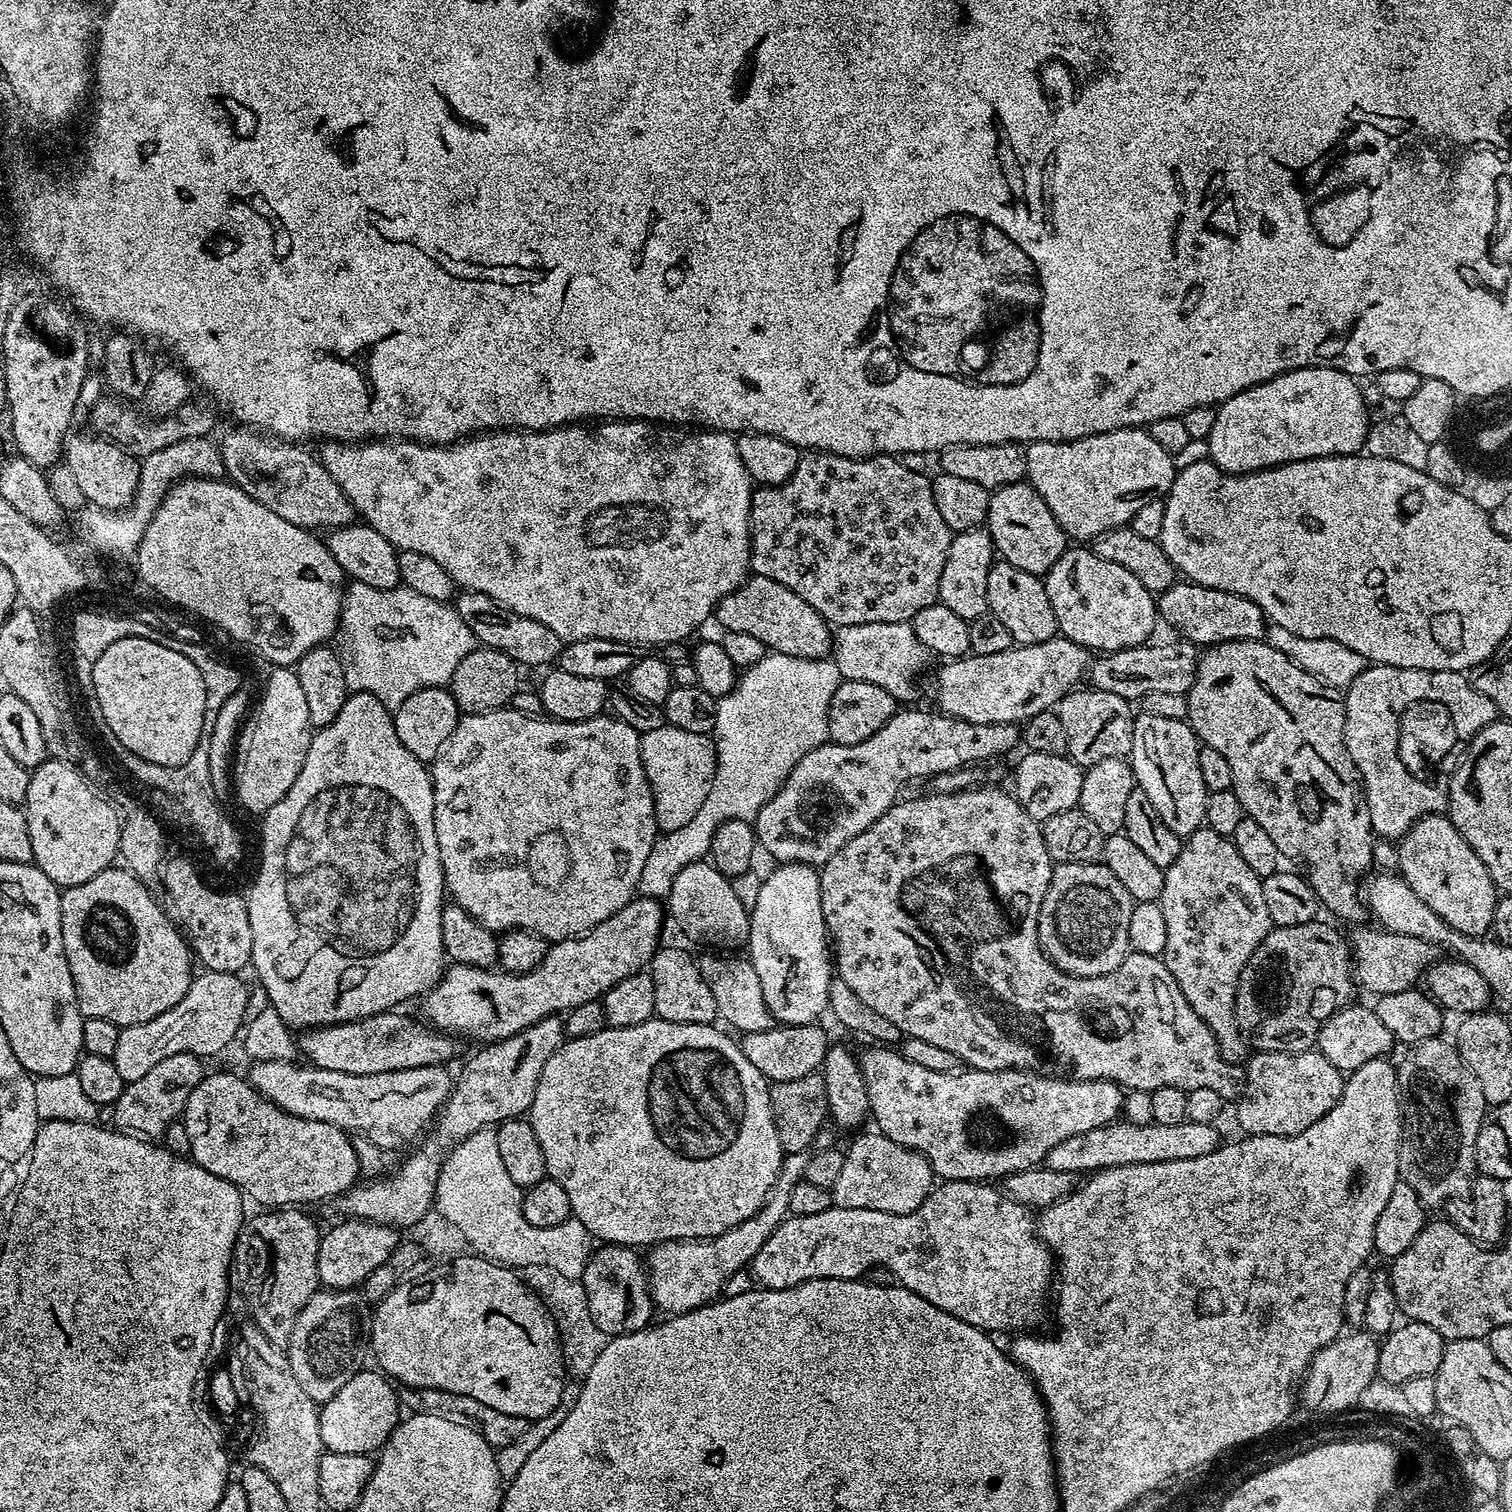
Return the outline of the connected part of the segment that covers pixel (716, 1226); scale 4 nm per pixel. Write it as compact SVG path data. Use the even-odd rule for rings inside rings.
M659 1018L625 1028L606 1026L598 1034L590 1034L586 1038L565 1039L559 1050L550 1054L550 1062L542 1066L542 1078L538 1078L538 1090L534 1090L534 1102L526 1119L538 1138L538 1146L542 1146L547 1179L558 1182L558 1186L566 1190L572 1216L582 1222L582 1226L586 1226L588 1233L597 1241L651 1246L666 1240L709 1240L746 1222L764 1205L786 1155L780 1145L780 1135L772 1113L770 1082L742 1054L739 1043L731 1040L727 1031L724 1032L719 1032L712 1024L675 1024Z

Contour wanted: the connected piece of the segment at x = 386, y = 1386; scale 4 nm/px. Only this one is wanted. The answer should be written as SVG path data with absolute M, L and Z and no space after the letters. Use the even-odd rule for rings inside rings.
M361 1370L320 1408L322 1442L329 1452L338 1454L376 1454L392 1437L392 1431L402 1419L402 1401L393 1381L379 1371Z

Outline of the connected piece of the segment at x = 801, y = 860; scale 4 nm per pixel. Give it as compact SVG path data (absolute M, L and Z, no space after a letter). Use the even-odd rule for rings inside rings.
M912 708L909 712L897 710L870 738L857 744L833 744L831 742L810 750L790 770L782 787L774 798L762 806L754 821L756 838L761 849L773 856L773 861L785 864L810 864L822 866L851 836L872 824L901 795L900 787L907 780L920 780L941 776L943 772L959 772L975 760L992 760L1008 752L1018 744L1018 728L1015 724L975 724L959 716L945 716L939 710L923 712Z

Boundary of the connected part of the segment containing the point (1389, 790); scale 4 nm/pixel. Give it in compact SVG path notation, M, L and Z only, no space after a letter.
M1369 663L1368 668L1346 689L1343 697L1344 741L1354 766L1360 772L1372 831L1388 842L1399 841L1423 816L1443 813L1448 806L1448 790L1434 790L1414 782L1406 776L1402 764L1394 756L1396 724L1402 726L1402 708L1418 698L1432 698L1450 706L1462 734L1460 742L1463 748L1467 748L1468 743L1498 716L1494 702L1490 702L1486 694L1478 694L1467 675L1459 672L1431 672Z

